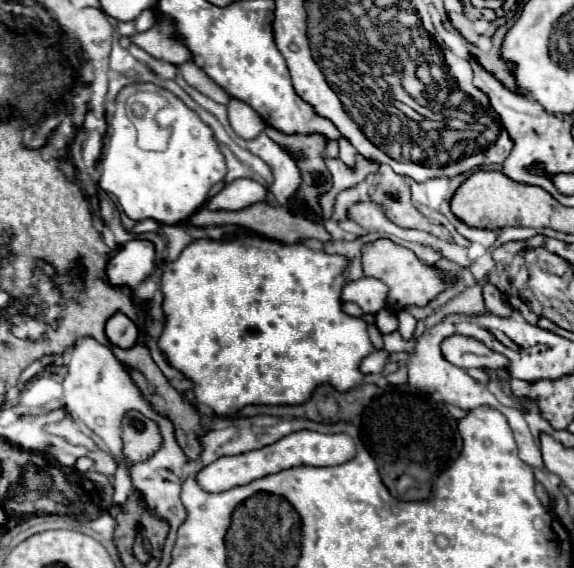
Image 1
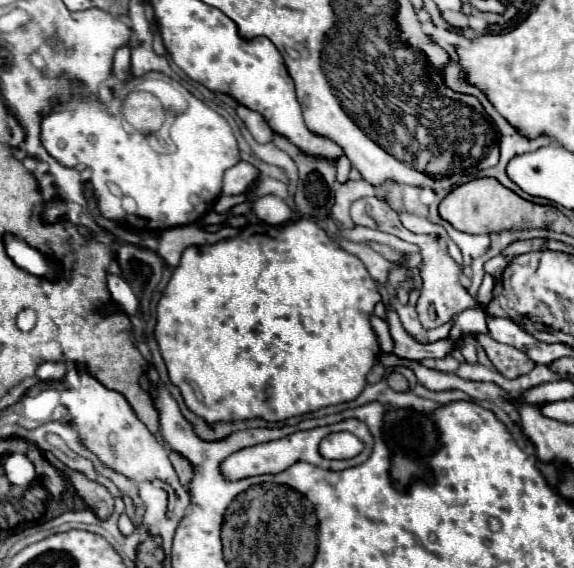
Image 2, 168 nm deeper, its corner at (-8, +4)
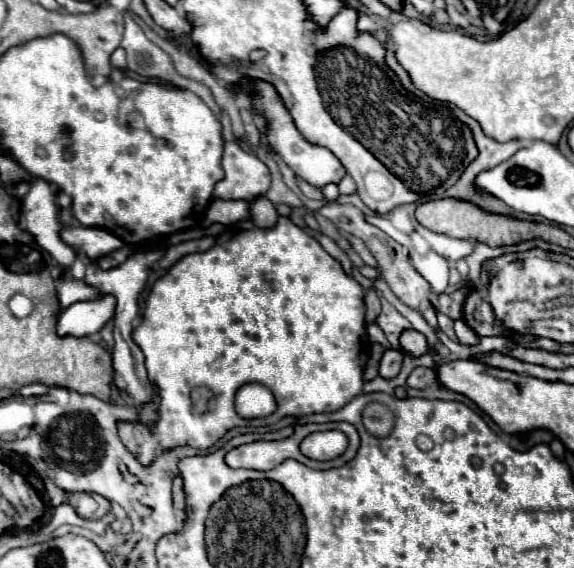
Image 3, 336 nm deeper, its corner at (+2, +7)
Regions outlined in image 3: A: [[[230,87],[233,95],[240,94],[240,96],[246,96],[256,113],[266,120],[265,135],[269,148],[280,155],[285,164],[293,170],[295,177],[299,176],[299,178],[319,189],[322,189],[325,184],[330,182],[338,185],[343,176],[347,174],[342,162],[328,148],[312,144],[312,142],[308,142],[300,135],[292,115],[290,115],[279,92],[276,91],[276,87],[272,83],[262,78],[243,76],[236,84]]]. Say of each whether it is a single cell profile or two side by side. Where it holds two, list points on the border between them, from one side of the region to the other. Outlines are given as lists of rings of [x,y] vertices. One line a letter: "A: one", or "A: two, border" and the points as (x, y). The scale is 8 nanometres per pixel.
A: one

